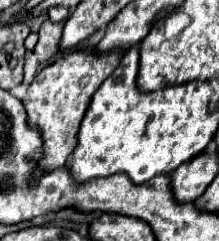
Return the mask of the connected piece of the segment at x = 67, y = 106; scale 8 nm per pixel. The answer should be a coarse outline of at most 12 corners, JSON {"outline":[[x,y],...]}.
{"outline":[[77,49],[23,101],[43,135],[35,175],[67,165],[97,87],[123,51]]}

